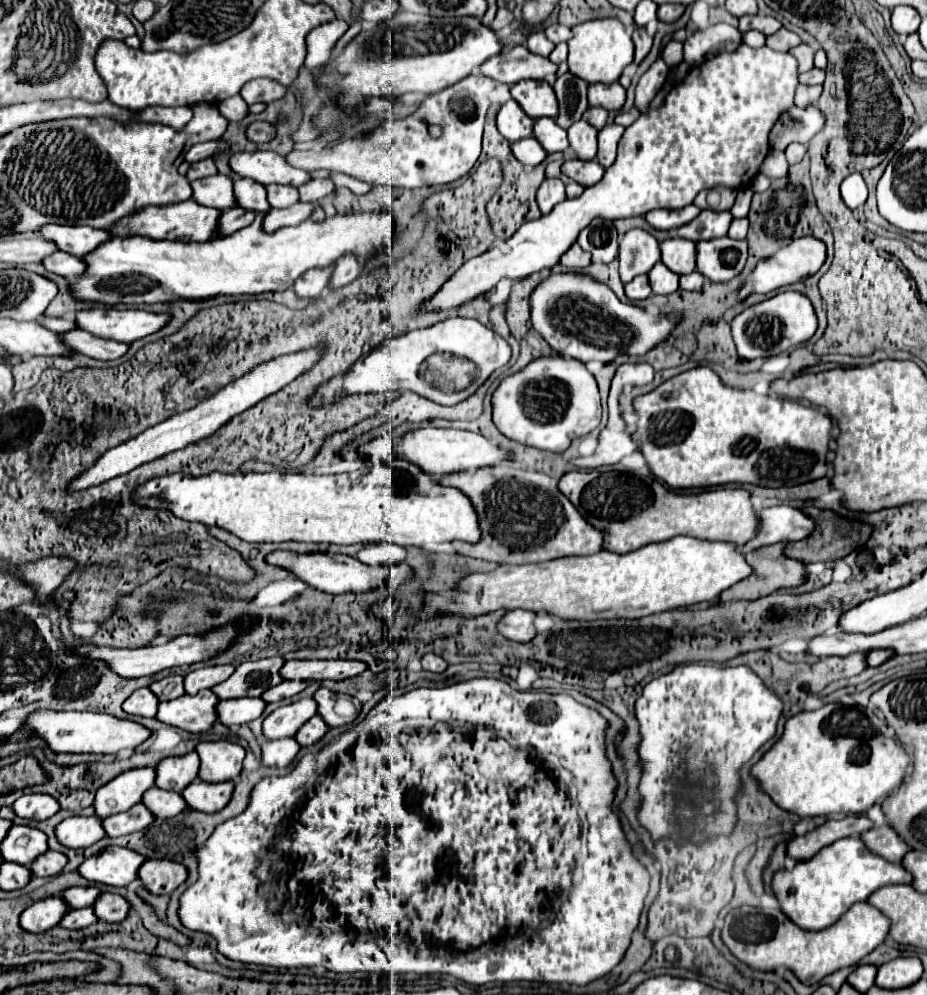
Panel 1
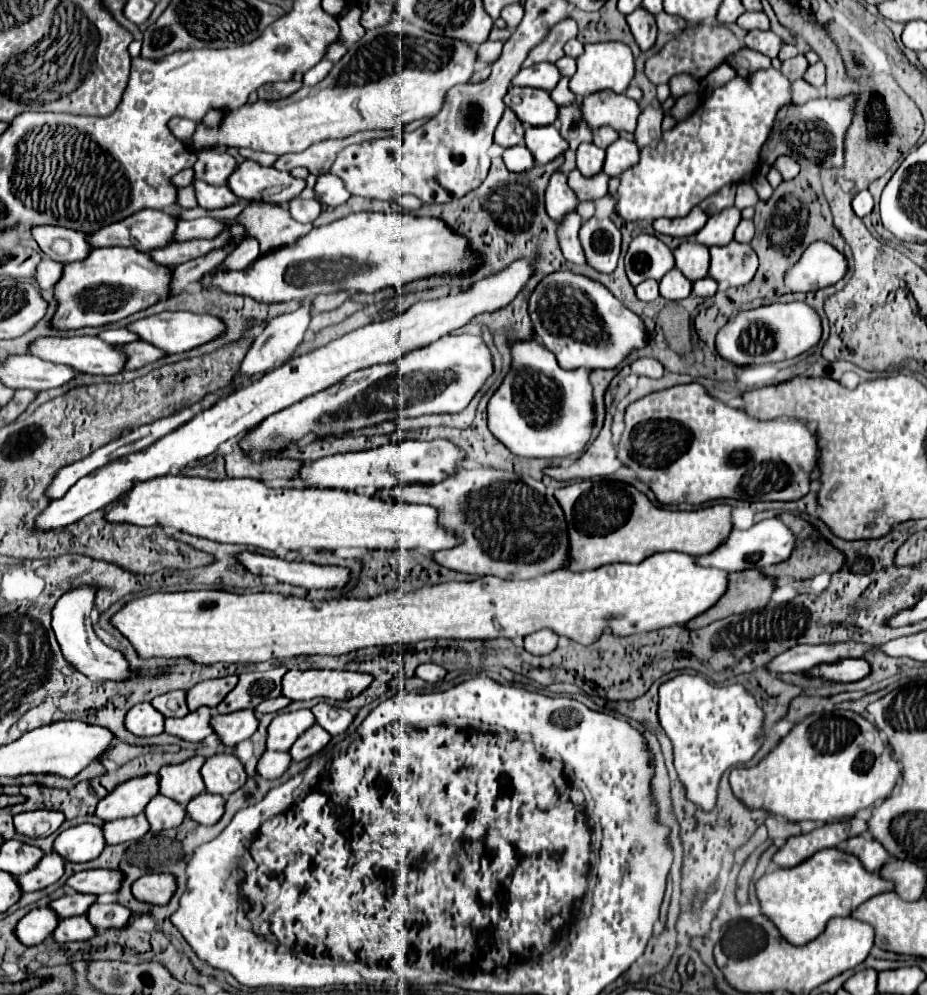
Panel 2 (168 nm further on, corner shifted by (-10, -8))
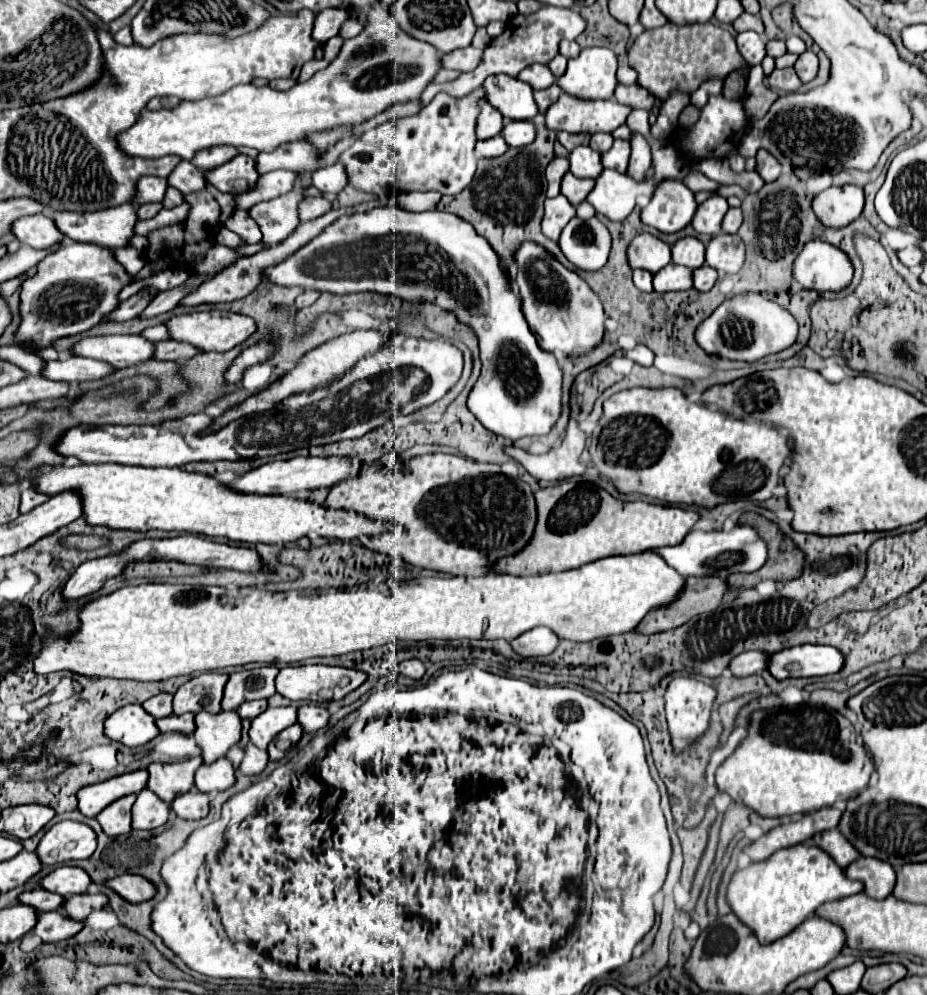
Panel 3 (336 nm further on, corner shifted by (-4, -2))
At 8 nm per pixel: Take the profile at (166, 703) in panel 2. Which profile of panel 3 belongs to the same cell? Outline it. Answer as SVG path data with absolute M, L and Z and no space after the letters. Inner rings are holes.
M158 694L150 700L146 700L142 704L142 708L154 716L154 718L164 718L164 716L170 716L172 714L172 696L170 694Z

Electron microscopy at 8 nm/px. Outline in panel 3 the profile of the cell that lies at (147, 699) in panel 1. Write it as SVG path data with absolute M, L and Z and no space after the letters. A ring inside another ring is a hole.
M130 704L106 718L104 734L128 748L138 748L156 738L160 730L156 728L154 718L150 718L140 704Z

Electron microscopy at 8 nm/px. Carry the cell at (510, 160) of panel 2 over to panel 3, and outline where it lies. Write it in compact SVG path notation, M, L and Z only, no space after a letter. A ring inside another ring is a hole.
M494 136L490 140L478 140L476 144L476 152L480 158L496 158L496 156L502 156L502 152L506 150L508 146L502 136Z

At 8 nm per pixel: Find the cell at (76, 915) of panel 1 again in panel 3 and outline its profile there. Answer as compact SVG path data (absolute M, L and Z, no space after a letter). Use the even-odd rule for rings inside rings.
M52 910L52 912L38 914L38 920L36 920L36 926L32 932L36 936L40 936L44 942L60 942L60 940L66 940L66 938L78 934L82 926L84 926L82 922L68 918L60 910Z

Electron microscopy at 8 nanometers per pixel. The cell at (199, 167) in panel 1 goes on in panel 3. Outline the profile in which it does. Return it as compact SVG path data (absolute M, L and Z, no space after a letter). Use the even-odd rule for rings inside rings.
M214 146L214 148L200 150L194 156L192 164L196 164L200 170L212 170L212 168L232 160L236 154L238 154L238 150L234 146Z

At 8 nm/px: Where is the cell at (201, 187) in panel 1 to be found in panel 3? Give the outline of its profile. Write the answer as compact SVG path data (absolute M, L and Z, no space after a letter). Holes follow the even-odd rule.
M182 160L180 164L174 166L174 170L168 176L168 184L174 186L176 190L180 190L182 194L190 194L190 192L198 192L206 186L206 178L204 174L194 168L192 162Z

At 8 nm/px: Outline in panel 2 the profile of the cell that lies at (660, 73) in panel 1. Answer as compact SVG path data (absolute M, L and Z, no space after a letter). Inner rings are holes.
M660 102L656 106L642 110L642 114L638 118L638 128L634 132L638 148L656 146L656 142L660 140L660 134L662 134L662 130L660 130L662 118L664 118L664 110L662 110Z

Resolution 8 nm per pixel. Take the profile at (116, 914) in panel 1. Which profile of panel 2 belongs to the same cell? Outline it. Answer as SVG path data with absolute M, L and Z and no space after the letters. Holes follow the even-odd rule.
M114 902L114 904L94 904L90 910L88 910L88 920L92 922L94 928L124 928L132 916L132 912Z

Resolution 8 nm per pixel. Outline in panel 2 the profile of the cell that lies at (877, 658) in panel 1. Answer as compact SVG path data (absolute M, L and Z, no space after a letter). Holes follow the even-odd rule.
M846 658L842 662L836 664L822 664L816 666L814 670L810 670L810 676L822 676L824 680L830 682L856 682L862 680L870 674L870 662L866 662L864 658L856 660L856 658Z

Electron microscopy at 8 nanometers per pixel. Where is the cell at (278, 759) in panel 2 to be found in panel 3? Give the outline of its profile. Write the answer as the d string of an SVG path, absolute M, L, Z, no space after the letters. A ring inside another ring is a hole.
M248 744L244 748L244 758L242 758L238 770L244 774L250 774L250 776L256 776L266 768L266 764L268 764L268 752L256 748L254 744Z

